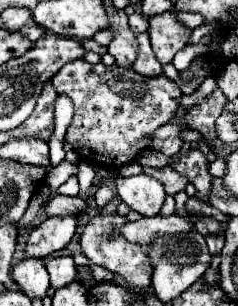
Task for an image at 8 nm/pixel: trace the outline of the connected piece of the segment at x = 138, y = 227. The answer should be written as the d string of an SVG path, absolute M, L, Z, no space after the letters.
M154 216L154 218L140 218L134 222L126 222L120 228L120 234L128 240L128 242L136 242L136 244L148 244L154 238L162 236L162 234L178 234L178 232L188 232L194 228L192 216L190 218L180 218L180 216Z

